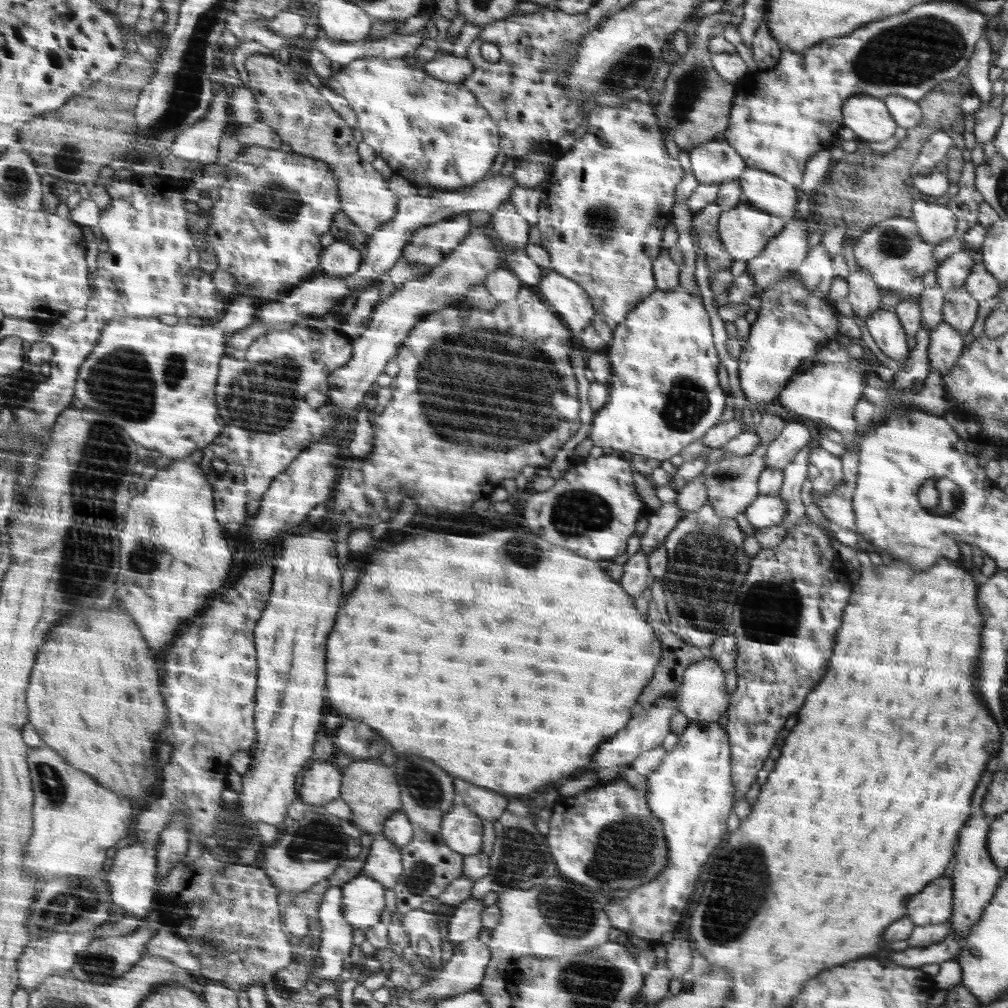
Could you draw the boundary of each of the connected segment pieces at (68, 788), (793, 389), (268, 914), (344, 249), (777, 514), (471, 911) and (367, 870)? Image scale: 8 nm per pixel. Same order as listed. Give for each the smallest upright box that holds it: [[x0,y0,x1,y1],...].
[[25,744,138,880],[778,357,869,450],[186,865,292,992],[321,240,362,278],[746,494,788,529],[445,898,485,946],[362,835,404,889]]

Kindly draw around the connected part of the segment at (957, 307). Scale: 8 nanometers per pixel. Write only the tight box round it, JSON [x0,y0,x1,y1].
[941,286,978,334]

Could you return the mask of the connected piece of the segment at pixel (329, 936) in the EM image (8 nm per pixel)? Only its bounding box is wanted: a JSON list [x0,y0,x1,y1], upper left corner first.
[310,887,352,984]

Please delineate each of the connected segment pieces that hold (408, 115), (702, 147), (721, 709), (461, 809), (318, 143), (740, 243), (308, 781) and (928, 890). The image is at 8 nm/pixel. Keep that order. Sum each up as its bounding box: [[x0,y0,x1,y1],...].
[[326,58,501,191],[689,139,746,186],[677,655,732,723],[437,801,482,857],[245,53,398,236],[721,203,784,260],[299,759,343,809],[907,875,953,926]]

